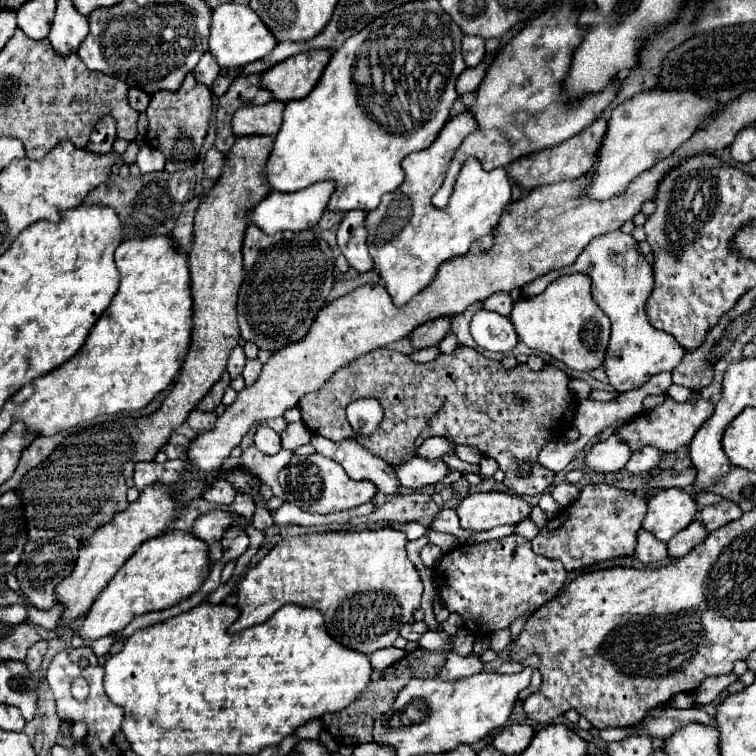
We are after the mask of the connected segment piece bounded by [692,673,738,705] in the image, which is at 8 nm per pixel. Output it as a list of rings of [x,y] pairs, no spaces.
[[[730,673],[730,675],[718,675],[718,677],[712,677],[712,679],[704,679],[704,683],[700,683],[700,687],[696,687],[696,691],[692,691],[692,699],[698,705],[712,703],[736,679],[738,677],[734,673]]]

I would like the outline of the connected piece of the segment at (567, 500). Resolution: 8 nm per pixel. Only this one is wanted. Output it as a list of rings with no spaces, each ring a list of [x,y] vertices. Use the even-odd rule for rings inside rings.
[[[560,483],[560,485],[556,485],[554,491],[552,491],[552,497],[554,497],[562,507],[568,507],[570,503],[574,503],[574,501],[578,499],[578,495],[580,495],[580,489],[578,489],[576,485],[572,485],[572,483]]]

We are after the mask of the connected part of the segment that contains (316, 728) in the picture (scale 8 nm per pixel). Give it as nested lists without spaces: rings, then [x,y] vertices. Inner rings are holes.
[[[314,719],[314,721],[308,721],[306,725],[302,725],[295,732],[294,736],[300,739],[316,739],[322,731],[322,721],[320,719]]]

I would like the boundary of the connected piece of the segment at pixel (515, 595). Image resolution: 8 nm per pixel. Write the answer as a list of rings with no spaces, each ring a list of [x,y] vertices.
[[[520,535],[474,545],[458,545],[442,555],[434,577],[448,611],[462,615],[466,629],[472,633],[478,633],[478,629],[482,633],[494,633],[496,629],[508,627],[520,615],[550,601],[566,583],[562,563],[536,555],[530,541]]]

